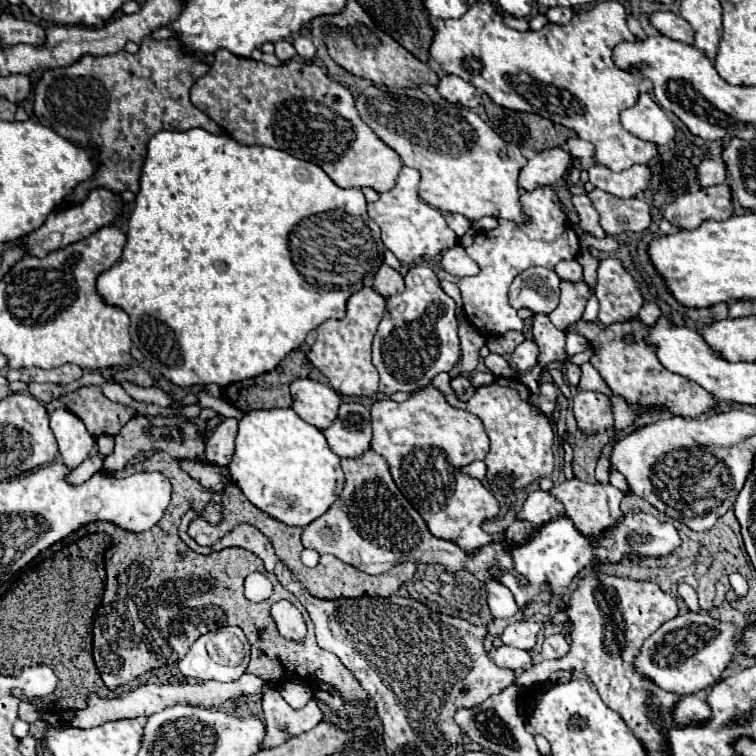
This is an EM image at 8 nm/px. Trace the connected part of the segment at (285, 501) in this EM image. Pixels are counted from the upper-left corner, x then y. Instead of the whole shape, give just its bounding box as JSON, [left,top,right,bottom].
[227,408,345,526]

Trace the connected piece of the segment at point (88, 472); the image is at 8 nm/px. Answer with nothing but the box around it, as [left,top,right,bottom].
[69,454,103,484]

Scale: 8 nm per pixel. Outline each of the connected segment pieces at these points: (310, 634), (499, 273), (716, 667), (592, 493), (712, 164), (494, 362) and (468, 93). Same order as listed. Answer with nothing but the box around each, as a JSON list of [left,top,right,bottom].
[[27,452,367,704],[437,186,581,336],[633,610,743,694],[549,480,625,536],[697,160,727,186],[483,354,513,376],[435,74,481,108]]

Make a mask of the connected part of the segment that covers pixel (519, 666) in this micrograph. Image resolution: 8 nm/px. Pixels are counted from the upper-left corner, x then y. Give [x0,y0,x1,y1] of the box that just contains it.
[489,646,533,672]

